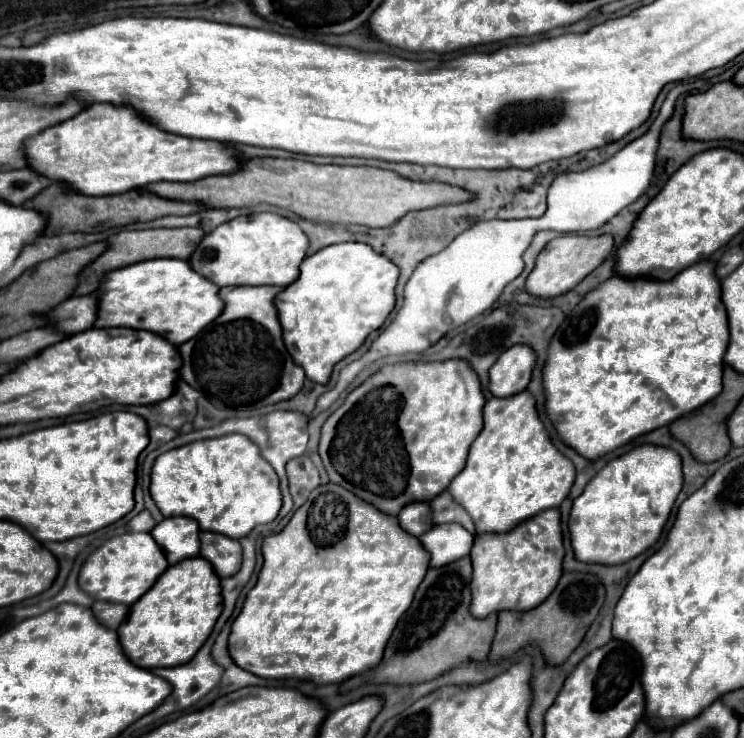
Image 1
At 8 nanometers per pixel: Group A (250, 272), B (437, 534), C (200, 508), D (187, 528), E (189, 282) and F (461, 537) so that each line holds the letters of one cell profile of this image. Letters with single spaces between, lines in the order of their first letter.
A
B F
C
D
E

